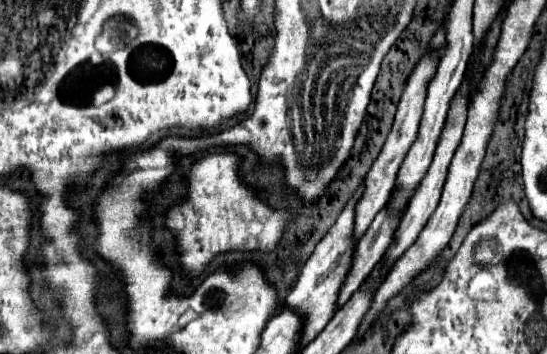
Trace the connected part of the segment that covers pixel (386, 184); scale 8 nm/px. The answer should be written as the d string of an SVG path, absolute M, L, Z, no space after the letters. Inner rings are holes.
M420 59L418 65L412 71L412 75L410 75L406 87L404 87L404 93L402 93L402 99L400 99L400 105L398 105L398 111L396 111L396 119L394 119L394 125L392 125L392 131L390 131L390 135L388 135L378 159L374 161L372 169L366 175L366 191L364 191L364 197L360 199L360 203L356 205L354 239L360 239L366 233L370 221L386 205L386 201L390 197L390 191L394 187L394 175L398 175L398 167L402 165L402 159L406 157L406 151L410 149L410 143L414 143L414 135L418 135L418 123L422 119L422 103L426 101L426 87L434 79L436 71L438 71L438 63L434 63L434 59Z

